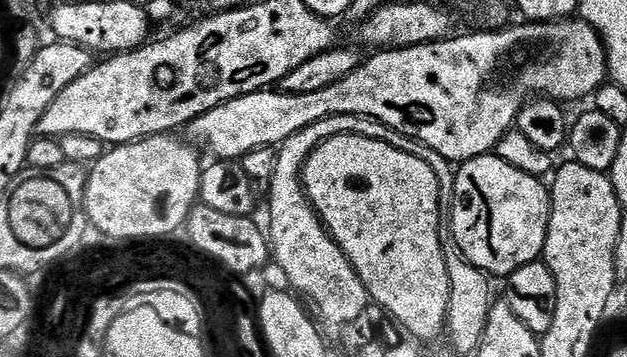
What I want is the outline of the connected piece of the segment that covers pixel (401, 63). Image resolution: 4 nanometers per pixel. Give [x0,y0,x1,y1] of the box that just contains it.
[185,17,608,165]

